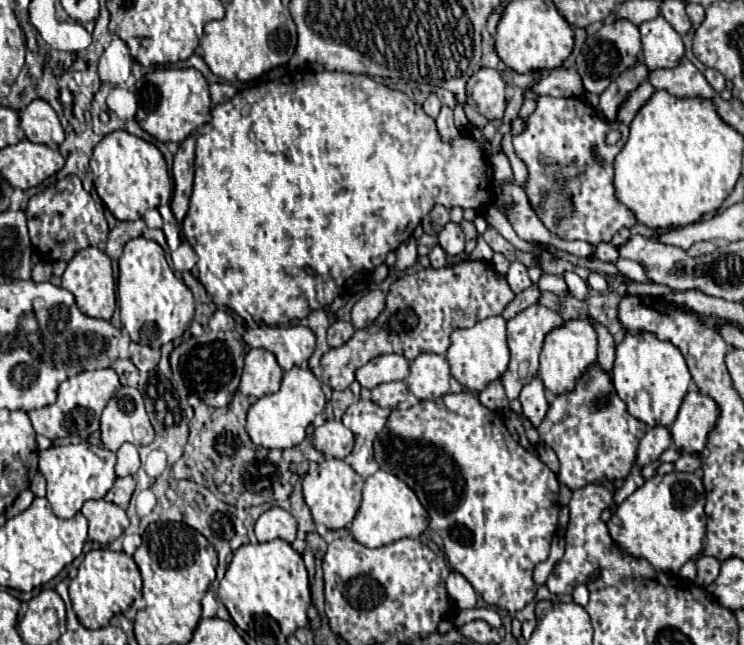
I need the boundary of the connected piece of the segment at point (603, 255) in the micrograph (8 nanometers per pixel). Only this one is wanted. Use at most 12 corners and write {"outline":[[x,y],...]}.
{"outline":[[611,243],[594,246],[595,256],[601,261],[615,263],[619,258]]}

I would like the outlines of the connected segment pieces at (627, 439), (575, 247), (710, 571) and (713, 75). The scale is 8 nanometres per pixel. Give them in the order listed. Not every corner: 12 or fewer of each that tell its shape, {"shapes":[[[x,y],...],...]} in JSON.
{"shapes":[[[595,363],[539,437],[572,491],[625,479],[647,425]],[[557,241],[557,249],[571,255],[593,255],[585,241]],[[699,555],[695,583],[707,587],[719,575],[721,563]],[[705,69],[705,79],[717,93],[725,89],[725,77],[717,69]]]}

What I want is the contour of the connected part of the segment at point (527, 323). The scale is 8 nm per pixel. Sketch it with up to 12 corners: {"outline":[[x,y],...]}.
{"outline":[[531,305],[507,321],[511,361],[501,375],[509,401],[539,369],[557,311]]}

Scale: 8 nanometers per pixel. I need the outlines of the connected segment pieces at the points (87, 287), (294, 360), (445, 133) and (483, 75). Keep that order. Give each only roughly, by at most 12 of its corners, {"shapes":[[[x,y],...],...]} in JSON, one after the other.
{"shapes":[[[77,251],[61,287],[83,313],[111,319],[115,277],[105,251]],[[255,327],[249,347],[271,351],[281,369],[307,361],[315,347],[309,327]],[[441,107],[437,131],[441,139],[453,141],[459,135],[453,123],[453,109]],[[481,67],[467,81],[467,97],[487,119],[505,111],[505,81]]]}

